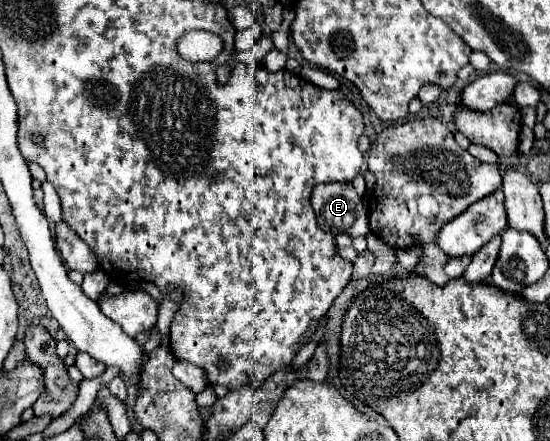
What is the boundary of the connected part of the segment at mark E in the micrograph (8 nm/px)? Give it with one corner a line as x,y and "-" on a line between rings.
350,182
320,184
312,190
312,208
316,212
318,226
324,232
346,232
354,236
366,236
368,212

